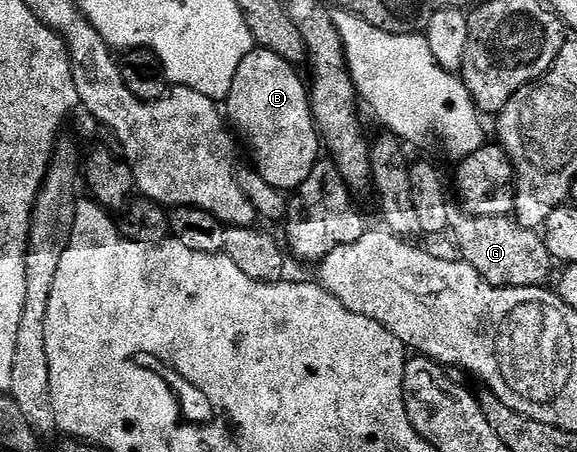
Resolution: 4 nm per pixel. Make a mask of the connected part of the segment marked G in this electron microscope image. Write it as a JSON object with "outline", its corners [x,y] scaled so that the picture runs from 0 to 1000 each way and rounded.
{"outline":[[[785,462],[778,469],[776,509],[785,511],[792,555],[799,562],[794,566],[853,635],[934,635],[950,628],[951,606],[953,617],[960,606],[962,575],[943,527],[929,509],[903,502],[894,482],[867,476],[856,485],[834,485]]]}

